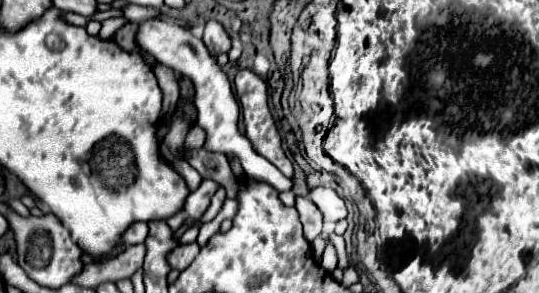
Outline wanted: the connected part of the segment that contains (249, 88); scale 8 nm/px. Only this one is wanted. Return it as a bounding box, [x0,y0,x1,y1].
[235,69,293,179]

